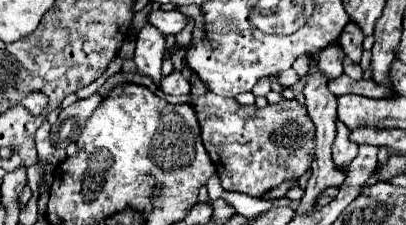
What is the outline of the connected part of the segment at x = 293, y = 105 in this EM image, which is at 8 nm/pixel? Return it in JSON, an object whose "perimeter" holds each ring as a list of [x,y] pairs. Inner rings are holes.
{"perimeter":[[[210,90],[204,96],[190,94],[190,98],[202,128],[202,142],[216,166],[224,190],[260,196],[282,182],[298,180],[310,170],[316,126],[306,108],[296,100],[256,108],[240,106],[234,98],[216,96]]]}

